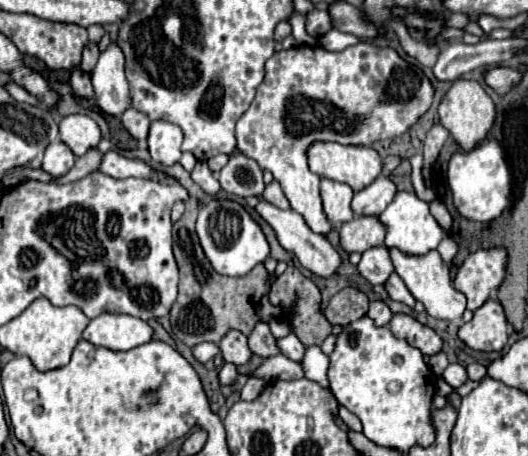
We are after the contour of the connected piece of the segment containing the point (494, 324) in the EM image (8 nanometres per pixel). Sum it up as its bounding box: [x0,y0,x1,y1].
[459,301,509,351]

